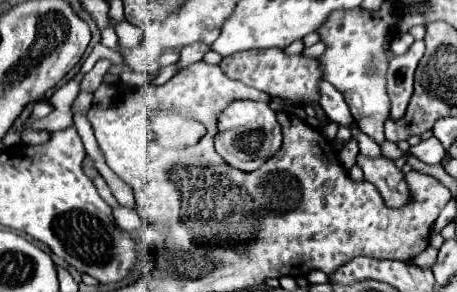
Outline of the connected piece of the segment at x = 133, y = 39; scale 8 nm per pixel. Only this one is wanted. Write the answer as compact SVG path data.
M123 18L123 26L115 26L115 34L123 48L135 48L143 36L143 32L137 26L129 24L125 18Z

